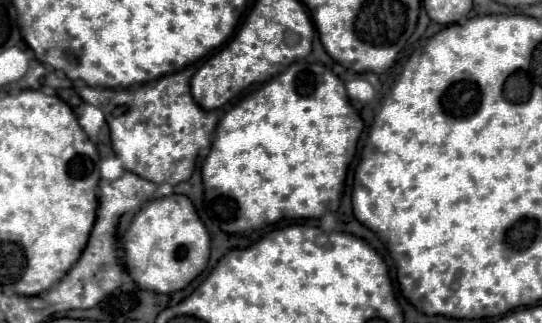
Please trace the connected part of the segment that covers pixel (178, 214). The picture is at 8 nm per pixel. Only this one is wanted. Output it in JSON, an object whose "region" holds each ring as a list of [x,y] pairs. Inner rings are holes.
{"region":[[[172,194],[150,200],[134,216],[124,236],[124,266],[140,288],[152,292],[176,292],[186,288],[208,264],[210,236],[190,198]]]}

